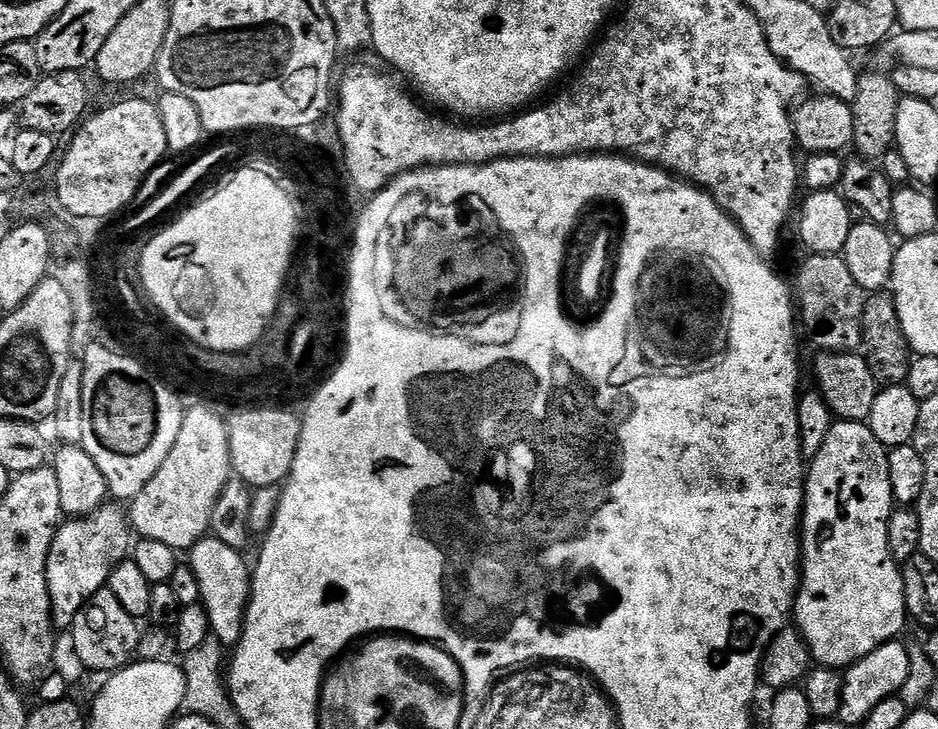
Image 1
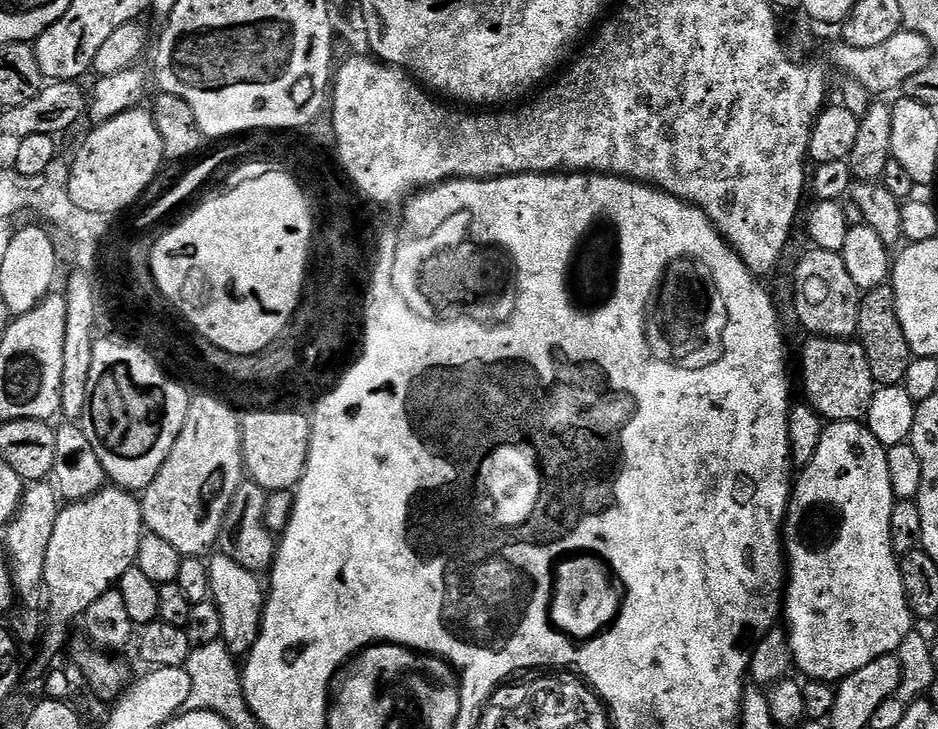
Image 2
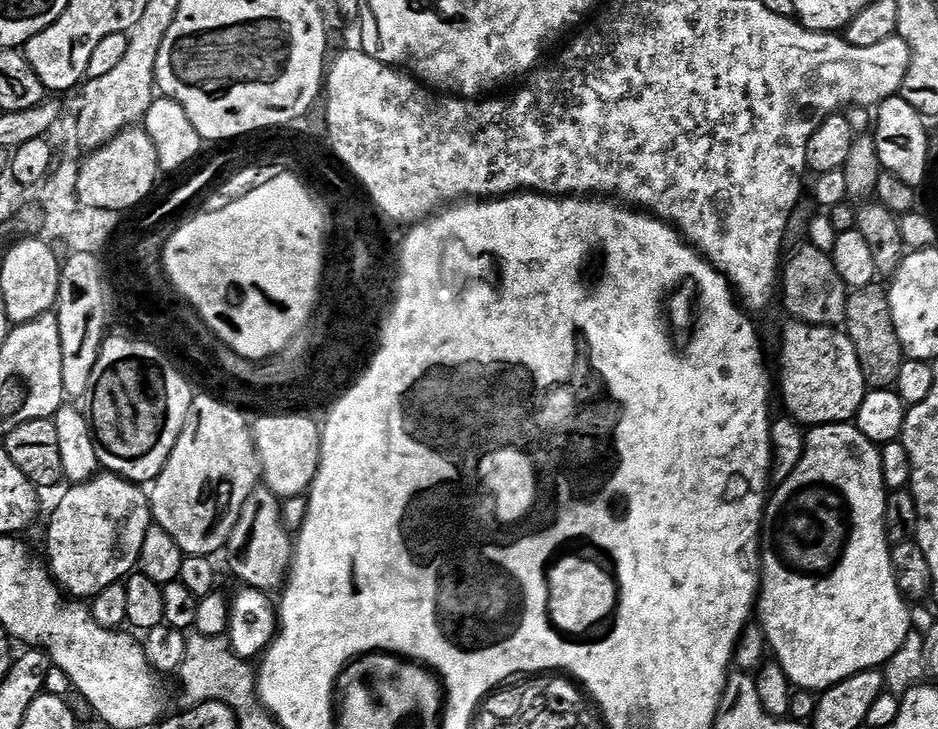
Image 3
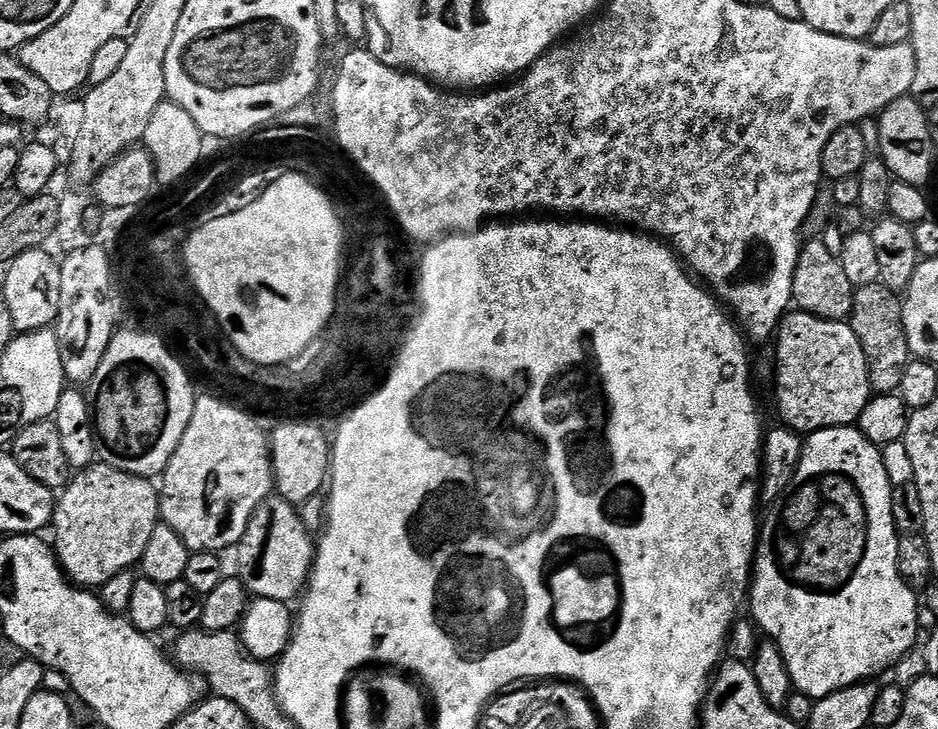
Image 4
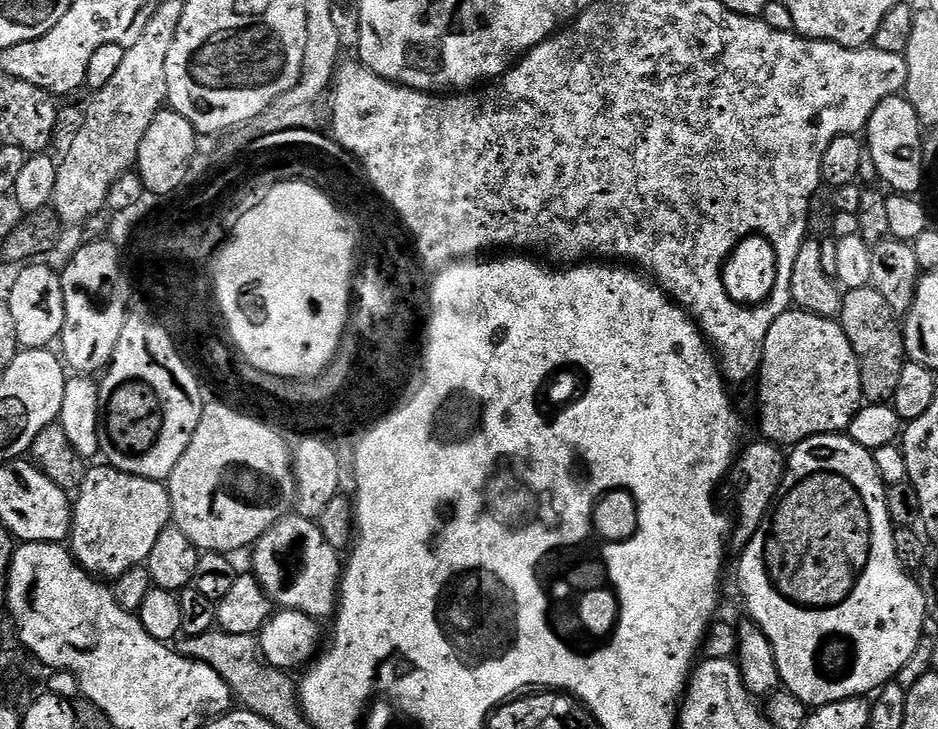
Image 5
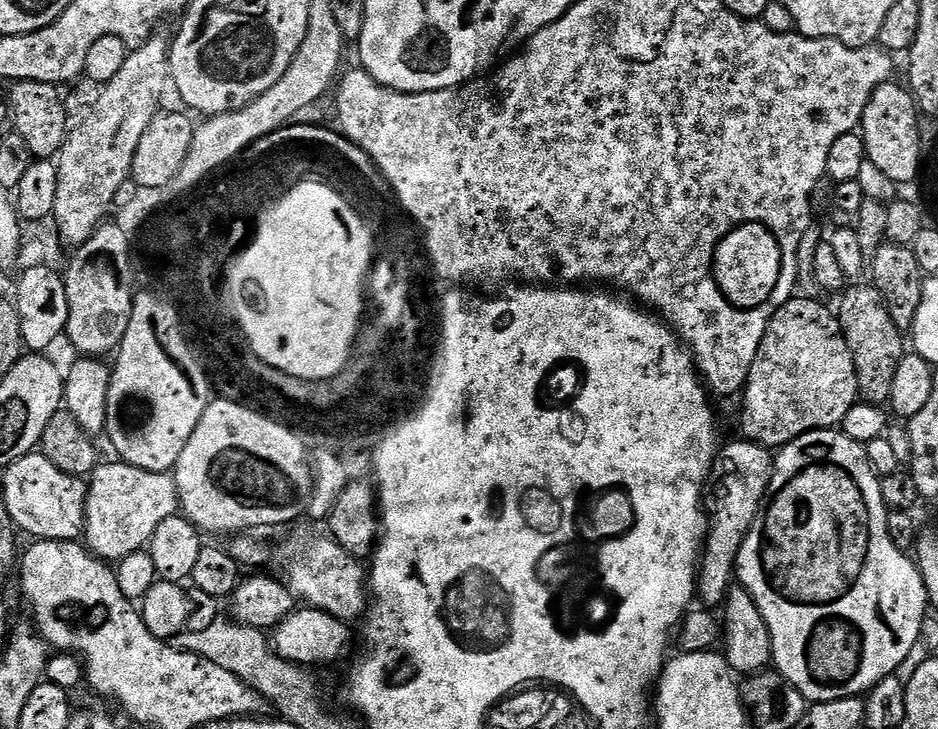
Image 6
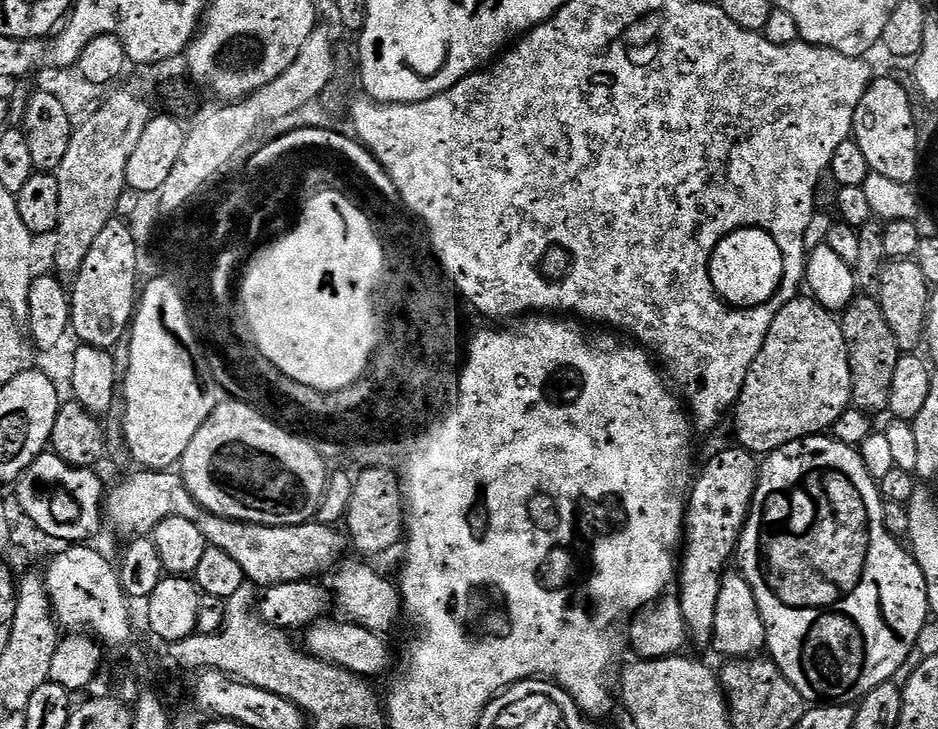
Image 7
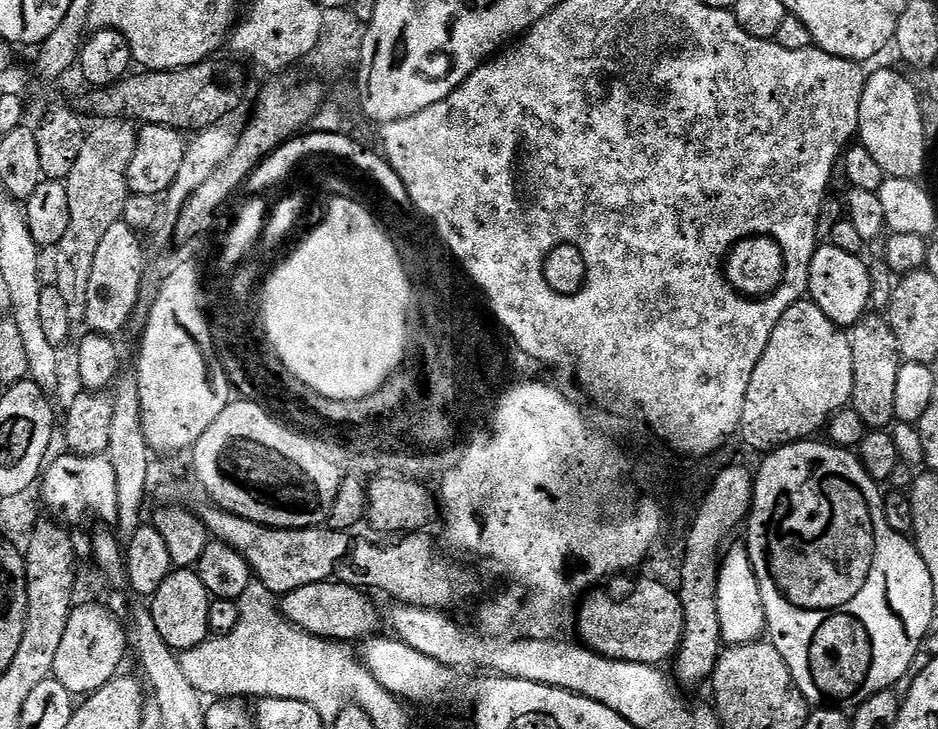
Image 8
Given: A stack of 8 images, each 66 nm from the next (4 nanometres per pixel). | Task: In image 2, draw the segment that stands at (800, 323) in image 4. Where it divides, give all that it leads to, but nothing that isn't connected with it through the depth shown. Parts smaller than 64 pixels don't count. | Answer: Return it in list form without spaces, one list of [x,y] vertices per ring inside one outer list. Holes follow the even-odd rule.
[[[817,336],[808,341],[809,344],[804,348],[804,357],[800,360],[800,368],[804,371],[804,392],[808,395],[805,396],[807,403],[828,422],[863,421],[867,417],[872,395],[878,387],[870,374],[864,347],[858,342],[826,336]]]

